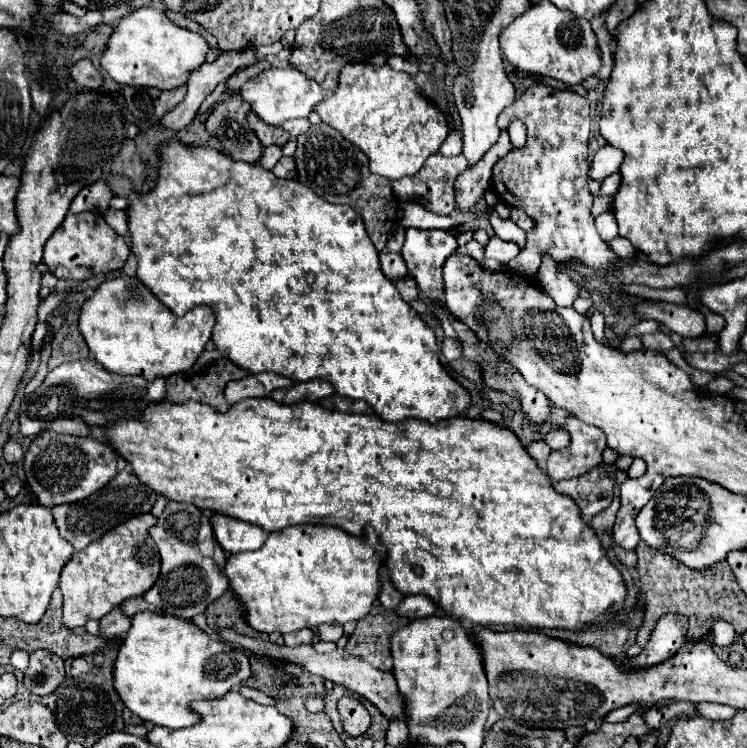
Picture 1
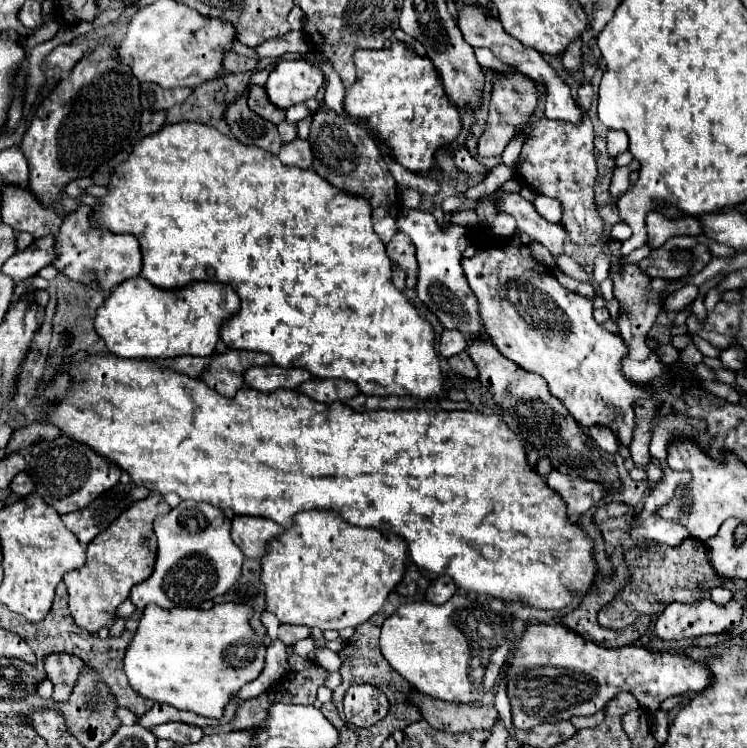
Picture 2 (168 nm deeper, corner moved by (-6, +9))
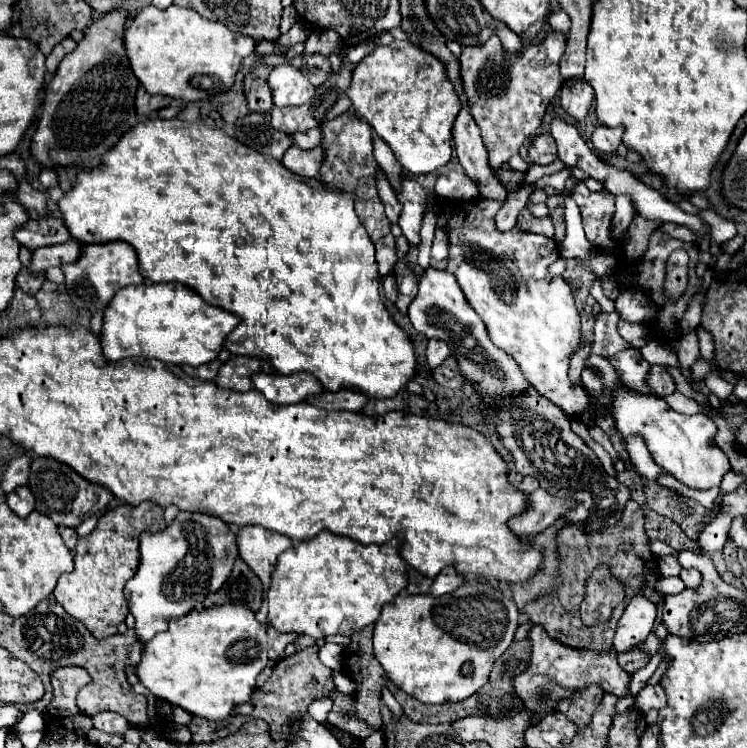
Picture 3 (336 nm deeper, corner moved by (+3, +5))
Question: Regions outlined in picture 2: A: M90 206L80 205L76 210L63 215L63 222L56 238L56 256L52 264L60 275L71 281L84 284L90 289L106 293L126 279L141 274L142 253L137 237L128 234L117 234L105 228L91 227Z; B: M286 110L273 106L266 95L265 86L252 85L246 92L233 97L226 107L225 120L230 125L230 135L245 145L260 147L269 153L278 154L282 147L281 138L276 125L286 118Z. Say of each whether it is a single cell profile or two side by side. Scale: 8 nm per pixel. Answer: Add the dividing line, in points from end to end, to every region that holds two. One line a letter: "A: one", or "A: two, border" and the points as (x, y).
A: one
B: two, border (247, 91), (247, 105), (275, 125)

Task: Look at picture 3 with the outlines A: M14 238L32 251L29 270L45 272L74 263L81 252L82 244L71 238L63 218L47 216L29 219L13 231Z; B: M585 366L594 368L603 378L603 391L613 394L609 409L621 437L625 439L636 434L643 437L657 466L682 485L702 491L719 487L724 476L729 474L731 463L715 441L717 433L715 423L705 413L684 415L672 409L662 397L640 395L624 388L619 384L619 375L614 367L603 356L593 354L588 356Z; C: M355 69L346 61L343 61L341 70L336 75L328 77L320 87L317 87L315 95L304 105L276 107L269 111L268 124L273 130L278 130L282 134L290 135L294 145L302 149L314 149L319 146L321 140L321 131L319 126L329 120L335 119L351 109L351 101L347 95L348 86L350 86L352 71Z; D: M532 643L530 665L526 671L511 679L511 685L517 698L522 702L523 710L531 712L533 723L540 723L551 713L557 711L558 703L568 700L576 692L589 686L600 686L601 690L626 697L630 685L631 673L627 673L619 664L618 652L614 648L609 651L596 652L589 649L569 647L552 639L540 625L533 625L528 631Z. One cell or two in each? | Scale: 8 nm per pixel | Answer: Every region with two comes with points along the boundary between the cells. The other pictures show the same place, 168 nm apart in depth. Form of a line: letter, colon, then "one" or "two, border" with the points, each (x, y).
A: two, border (71, 238), (63, 242), (39, 246), (32, 251)
B: one
C: two, border (318, 128), (312, 127), (296, 131), (291, 136)
D: one

